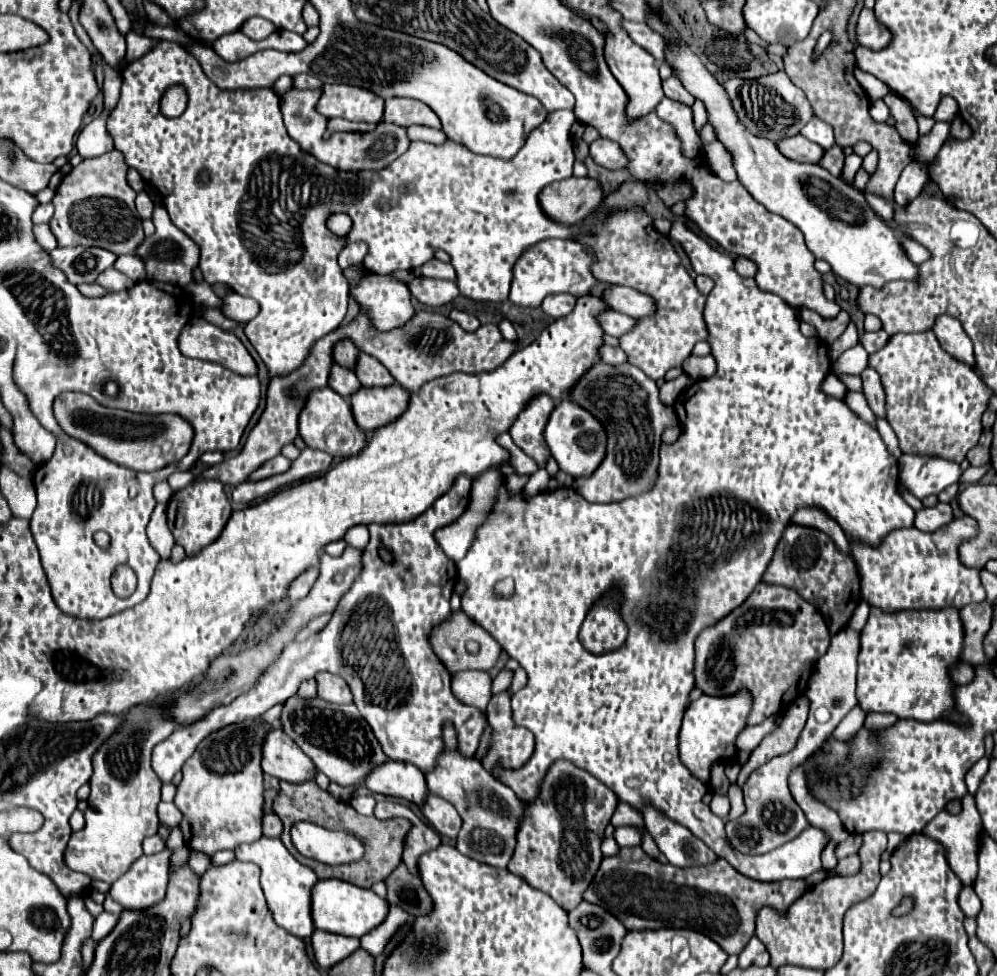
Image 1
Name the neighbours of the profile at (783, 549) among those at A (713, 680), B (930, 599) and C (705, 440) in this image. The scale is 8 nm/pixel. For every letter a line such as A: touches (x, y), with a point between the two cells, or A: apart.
A: touches (804, 600)
B: touches (859, 579)
C: touches (774, 551)

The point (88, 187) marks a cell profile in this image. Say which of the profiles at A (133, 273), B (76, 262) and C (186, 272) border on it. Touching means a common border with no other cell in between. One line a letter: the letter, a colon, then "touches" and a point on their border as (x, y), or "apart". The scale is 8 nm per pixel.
A: touches (126, 253)
B: touches (90, 246)
C: touches (139, 244)

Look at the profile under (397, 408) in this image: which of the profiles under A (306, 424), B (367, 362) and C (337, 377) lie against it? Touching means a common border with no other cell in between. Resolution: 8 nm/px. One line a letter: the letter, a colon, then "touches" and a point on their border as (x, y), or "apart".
A: touches (353, 417)
B: touches (379, 386)
C: touches (354, 391)

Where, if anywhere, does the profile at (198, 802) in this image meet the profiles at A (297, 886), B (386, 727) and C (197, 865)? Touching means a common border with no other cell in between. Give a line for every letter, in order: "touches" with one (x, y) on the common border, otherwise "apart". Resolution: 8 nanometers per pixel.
A: touches (247, 842)
B: touches (214, 732)
C: touches (200, 852)

